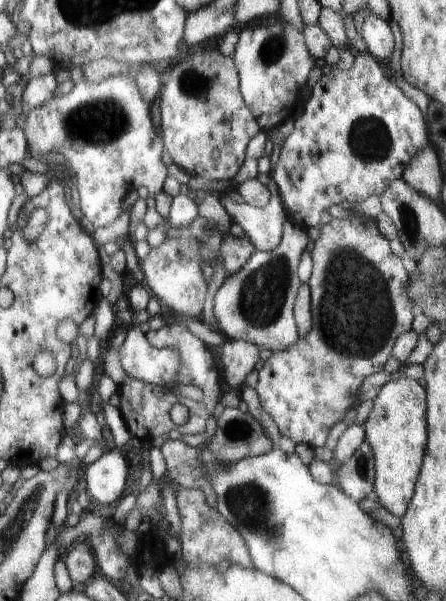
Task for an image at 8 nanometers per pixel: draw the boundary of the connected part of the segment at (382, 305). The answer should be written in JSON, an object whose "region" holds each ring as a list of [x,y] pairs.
{"region":[[[354,213],[348,219],[328,218],[313,236],[314,250],[312,276],[308,282],[311,290],[312,326],[307,336],[284,351],[274,351],[258,371],[256,392],[262,408],[275,420],[281,436],[291,438],[296,444],[308,444],[313,450],[324,446],[328,432],[336,426],[346,410],[350,410],[360,394],[366,376],[380,372],[393,354],[392,344],[402,333],[412,330],[412,308],[408,276],[402,260],[394,256],[388,240],[378,232],[376,218],[366,218]]]}

